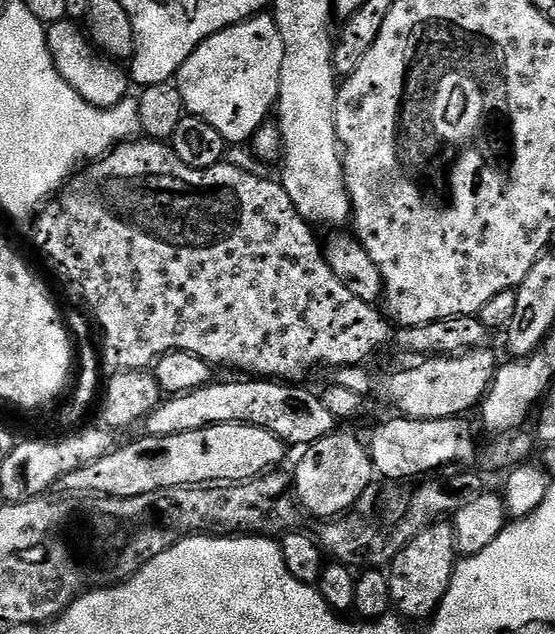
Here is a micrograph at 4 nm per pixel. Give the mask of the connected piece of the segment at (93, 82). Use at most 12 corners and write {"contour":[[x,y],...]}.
{"contour":[[76,22],[47,29],[55,69],[96,107],[130,94],[124,66]]}

